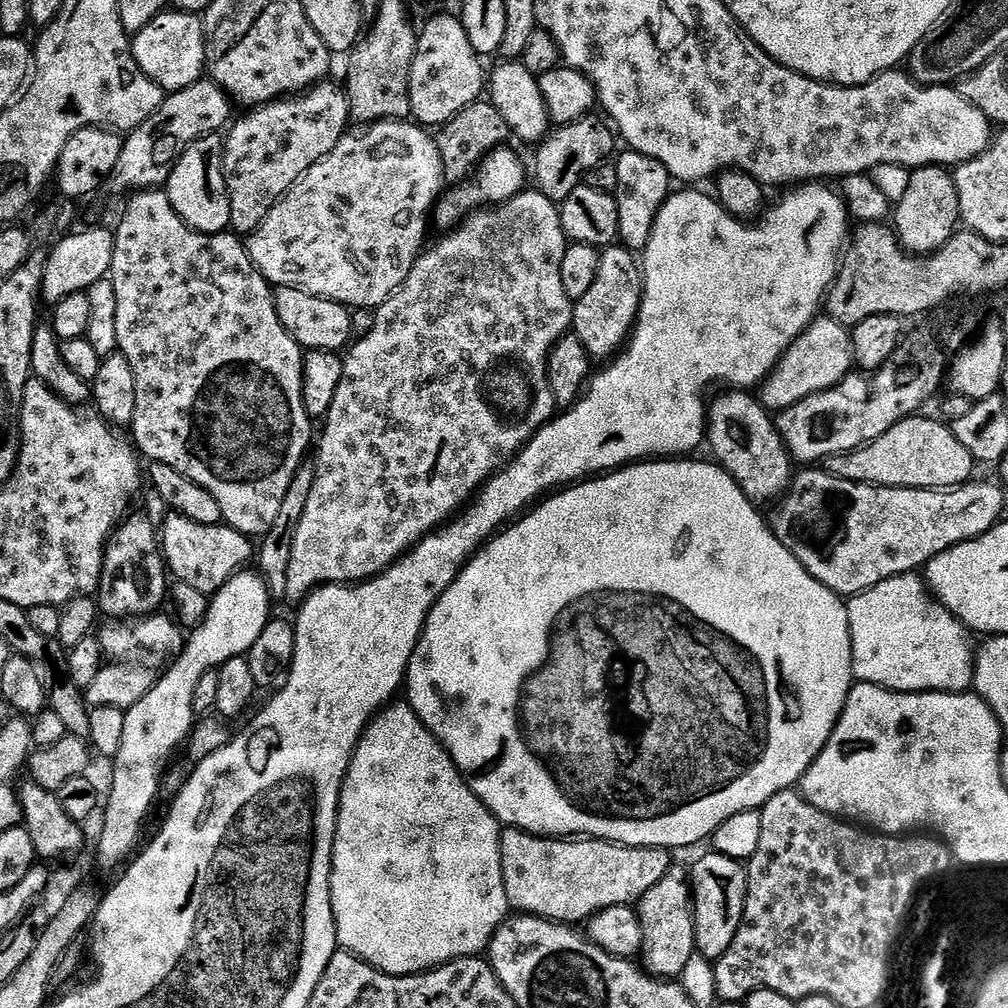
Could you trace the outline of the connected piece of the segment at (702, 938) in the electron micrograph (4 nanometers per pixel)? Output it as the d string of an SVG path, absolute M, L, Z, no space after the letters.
M708 850L690 867L690 899L692 901L692 925L696 927L697 953L715 962L725 953L740 925L744 913L744 895L748 889L745 865L721 852Z

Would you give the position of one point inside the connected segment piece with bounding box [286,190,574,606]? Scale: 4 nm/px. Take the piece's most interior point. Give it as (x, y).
(452, 379)

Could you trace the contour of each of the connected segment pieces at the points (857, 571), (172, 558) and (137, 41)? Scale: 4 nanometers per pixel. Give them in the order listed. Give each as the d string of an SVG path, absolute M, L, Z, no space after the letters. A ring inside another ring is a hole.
M808 466L800 470L804 472L793 475L770 520L776 537L792 551L794 558L802 562L815 580L837 594L865 592L890 576L919 569L919 564L920 567L927 565L932 557L947 548L988 532L1005 515L1004 492L999 483L987 484L976 478L954 488L892 488L889 484L848 480L820 468L823 467Z
M179 514L168 515L170 516L165 518L164 528L162 524L158 535L167 571L177 581L189 583L197 590L213 594L219 591L235 572L243 569L251 556L253 559L253 541L236 528L229 528L223 522L204 525L192 521L190 517Z
M165 10L157 15L140 32L135 33L132 43L132 56L139 68L166 92L175 92L190 87L204 74L208 62L208 44L204 26L197 13L183 10Z

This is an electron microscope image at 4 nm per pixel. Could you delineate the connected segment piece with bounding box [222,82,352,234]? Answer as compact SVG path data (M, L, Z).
M317 82L299 94L253 107L249 116L227 129L228 137L225 135L222 140L222 159L230 194L231 227L237 233L251 234L280 197L300 181L306 169L330 154L349 131L352 111L347 91L341 85L339 88L324 83Z

